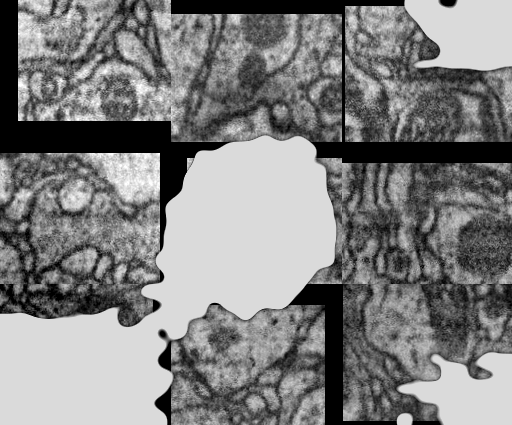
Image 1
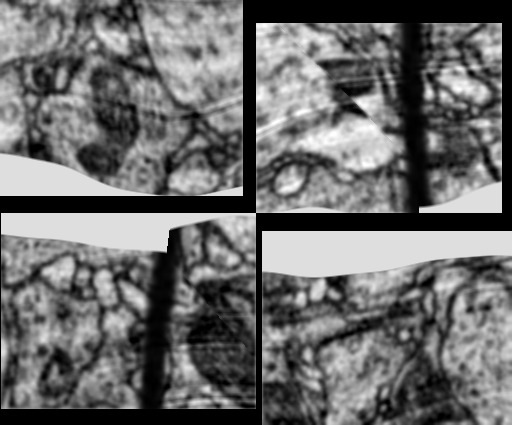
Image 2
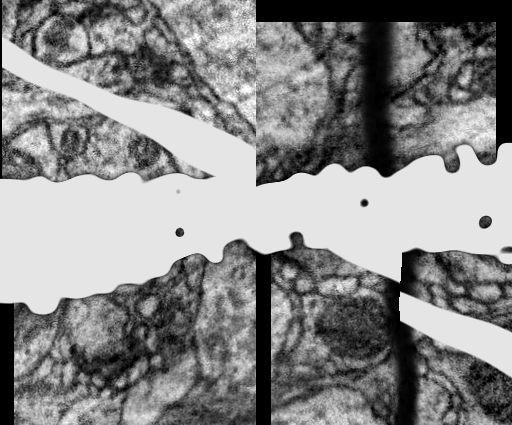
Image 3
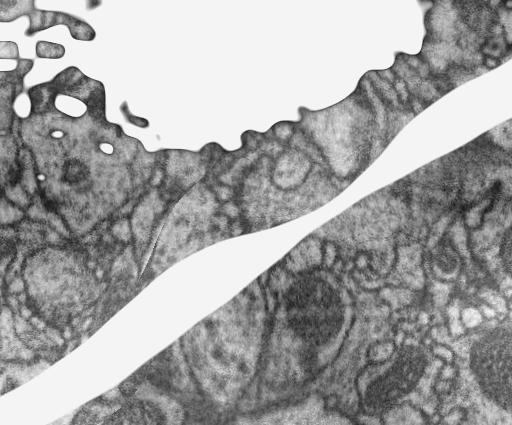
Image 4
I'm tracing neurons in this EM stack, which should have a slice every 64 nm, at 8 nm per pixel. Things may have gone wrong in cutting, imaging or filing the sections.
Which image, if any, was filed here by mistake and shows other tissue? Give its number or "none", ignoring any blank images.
none

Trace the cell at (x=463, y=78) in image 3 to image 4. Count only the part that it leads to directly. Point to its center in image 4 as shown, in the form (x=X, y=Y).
(x=510, y=14)

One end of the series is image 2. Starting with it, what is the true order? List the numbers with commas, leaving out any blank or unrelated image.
2, 1, 4, 3

